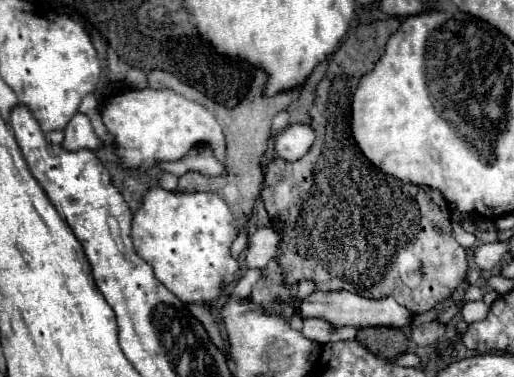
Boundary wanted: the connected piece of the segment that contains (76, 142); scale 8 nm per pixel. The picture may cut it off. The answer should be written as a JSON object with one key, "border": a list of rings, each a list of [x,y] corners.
{"border":[[[77,113],[69,121],[69,125],[65,127],[63,147],[67,147],[69,151],[77,151],[77,149],[101,149],[103,143],[95,135],[89,117],[83,115],[83,113]]]}

